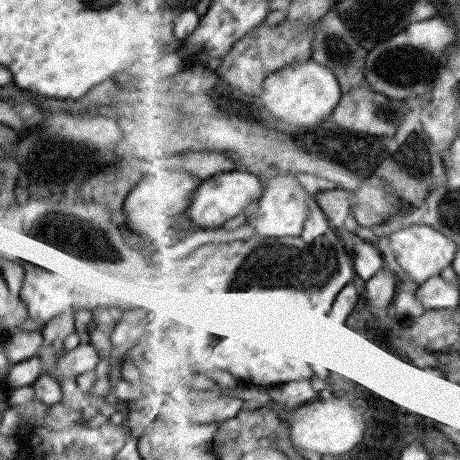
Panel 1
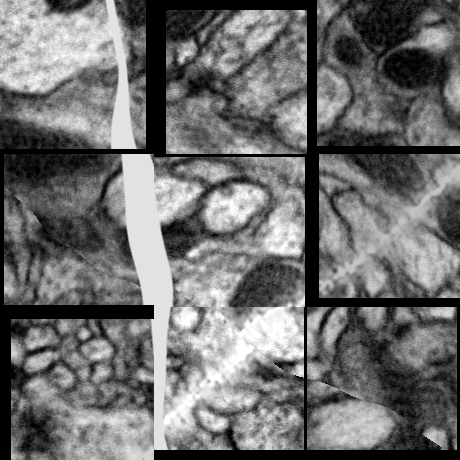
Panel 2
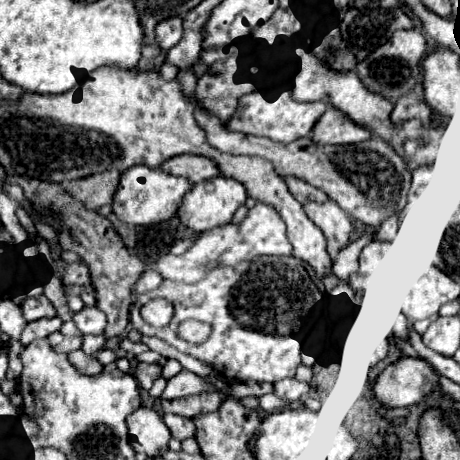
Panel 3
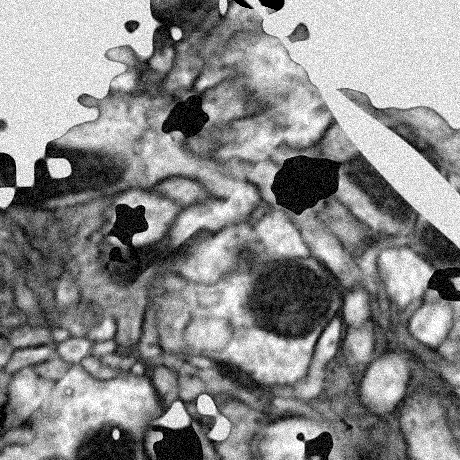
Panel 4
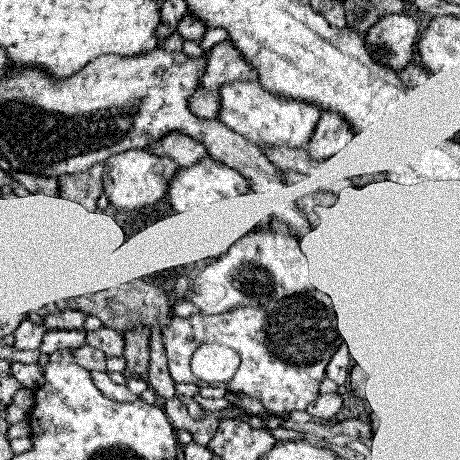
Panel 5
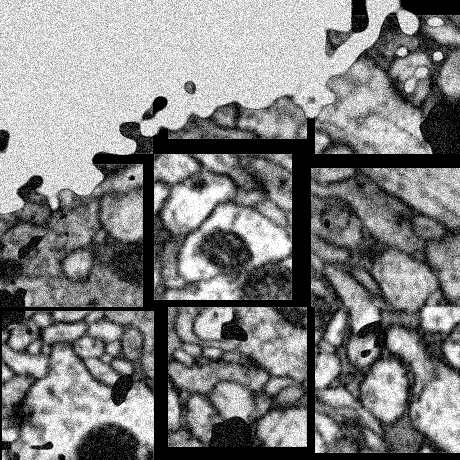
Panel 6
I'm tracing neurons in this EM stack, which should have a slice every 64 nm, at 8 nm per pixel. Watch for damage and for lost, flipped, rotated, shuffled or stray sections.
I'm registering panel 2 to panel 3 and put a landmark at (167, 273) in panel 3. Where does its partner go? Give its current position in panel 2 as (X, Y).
(178, 278)

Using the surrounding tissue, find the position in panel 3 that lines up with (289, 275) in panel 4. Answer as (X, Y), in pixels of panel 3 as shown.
(275, 277)

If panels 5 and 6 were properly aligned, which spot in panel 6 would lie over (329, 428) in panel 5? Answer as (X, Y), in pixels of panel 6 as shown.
(325, 397)

